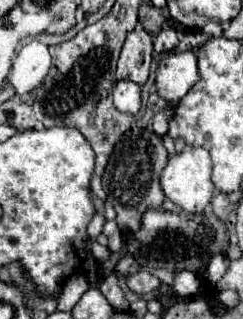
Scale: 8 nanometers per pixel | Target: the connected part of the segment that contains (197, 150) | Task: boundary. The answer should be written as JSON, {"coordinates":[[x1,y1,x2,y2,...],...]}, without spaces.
{"coordinates":[[186,146,182,152,176,152,174,156,168,158,168,164,160,174,160,184,166,198,170,198,182,210,196,214,202,212,212,200,214,184,210,180,210,172,212,172,210,154,200,146]]}

